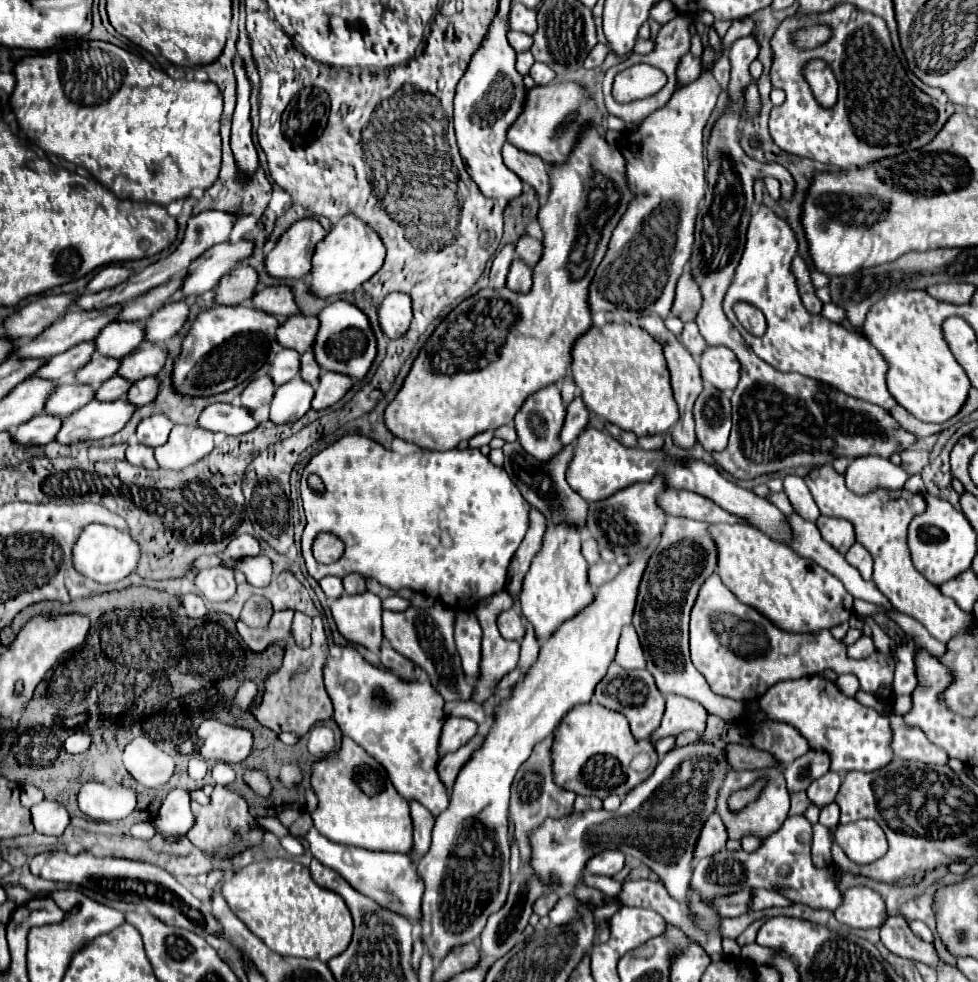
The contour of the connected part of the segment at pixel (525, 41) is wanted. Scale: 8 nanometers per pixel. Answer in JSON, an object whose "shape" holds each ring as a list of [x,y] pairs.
{"shape":[[[510,30],[510,32],[508,32],[508,42],[510,42],[510,46],[512,46],[516,52],[526,52],[526,50],[530,50],[530,46],[532,46],[532,36]]]}

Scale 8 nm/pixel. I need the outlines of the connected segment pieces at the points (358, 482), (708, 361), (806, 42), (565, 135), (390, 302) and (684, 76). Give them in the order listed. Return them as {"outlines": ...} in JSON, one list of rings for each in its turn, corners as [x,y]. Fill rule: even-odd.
{"outlines":[[[[346,434],[340,440],[336,440],[334,444],[330,444],[328,448],[320,450],[318,454],[314,454],[310,458],[310,462],[302,470],[300,492],[302,492],[304,512],[306,512],[306,528],[304,528],[304,534],[302,534],[302,550],[304,550],[304,546],[312,548],[312,542],[314,542],[314,538],[320,532],[332,532],[332,534],[336,534],[344,542],[344,554],[334,564],[322,564],[322,562],[316,562],[316,558],[312,554],[302,554],[304,560],[306,560],[308,574],[312,578],[320,580],[320,578],[324,578],[328,574],[344,578],[350,572],[358,572],[358,574],[362,574],[366,578],[368,576],[376,578],[380,584],[384,584],[386,588],[392,588],[392,590],[410,588],[410,590],[416,590],[416,592],[424,592],[426,596],[430,596],[430,598],[434,598],[434,600],[438,600],[438,602],[442,602],[442,604],[446,604],[446,606],[450,606],[454,610],[470,610],[480,600],[484,600],[484,598],[488,598],[488,596],[498,594],[500,590],[504,590],[504,586],[508,582],[508,566],[510,566],[512,556],[518,550],[518,546],[520,546],[520,542],[522,542],[522,538],[524,538],[524,534],[528,530],[529,512],[531,509],[531,505],[523,498],[517,486],[512,482],[512,479],[508,478],[508,474],[502,468],[496,468],[486,456],[480,454],[480,450],[472,450],[472,448],[466,448],[466,450],[452,448],[452,450],[446,450],[446,452],[418,450],[418,452],[414,452],[410,456],[402,456],[402,454],[396,454],[396,452],[384,448],[376,440],[366,438],[362,434]],[[312,472],[318,474],[322,478],[322,482],[326,484],[326,494],[318,496],[318,494],[314,494],[308,488],[306,478]]],[[[708,346],[702,354],[702,378],[720,390],[734,390],[740,380],[740,362],[726,346]]],[[[814,26],[810,30],[800,30],[796,34],[796,44],[800,48],[814,48],[814,46],[820,46],[822,42],[826,42],[828,38],[830,38],[828,26]]],[[[562,82],[562,84],[548,84],[548,86],[536,86],[528,90],[526,104],[518,120],[508,130],[508,142],[514,144],[520,150],[526,150],[530,154],[538,154],[544,162],[564,162],[568,154],[572,152],[576,138],[580,134],[582,124],[604,122],[598,108],[588,102],[588,96],[584,88],[576,82]]],[[[392,292],[378,306],[382,330],[388,338],[400,338],[408,332],[412,322],[412,298],[404,292]]],[[[684,54],[684,58],[680,58],[676,76],[678,76],[678,88],[694,82],[700,76],[700,58],[694,58],[692,54]]]]}

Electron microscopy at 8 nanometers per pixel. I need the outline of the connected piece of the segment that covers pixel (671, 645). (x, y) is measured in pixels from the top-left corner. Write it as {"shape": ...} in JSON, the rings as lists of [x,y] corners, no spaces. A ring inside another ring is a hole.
{"shape":[[[668,518],[664,526],[664,534],[648,562],[648,568],[644,572],[642,584],[640,584],[640,594],[634,610],[634,628],[640,636],[644,656],[646,656],[646,668],[656,680],[656,686],[662,694],[680,694],[686,698],[692,698],[700,702],[710,714],[720,716],[726,722],[738,722],[746,716],[746,702],[734,700],[734,698],[720,698],[718,694],[712,694],[708,682],[704,676],[694,668],[690,660],[690,650],[688,650],[688,616],[690,608],[698,596],[698,590],[712,572],[716,570],[716,546],[708,534],[708,524],[704,522],[694,522],[688,518]]]}

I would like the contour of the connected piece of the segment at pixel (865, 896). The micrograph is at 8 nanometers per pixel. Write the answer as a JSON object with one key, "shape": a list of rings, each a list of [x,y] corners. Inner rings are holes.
{"shape":[[[858,886],[844,894],[844,904],[834,910],[834,916],[852,928],[878,928],[886,920],[886,906],[876,892]]]}

